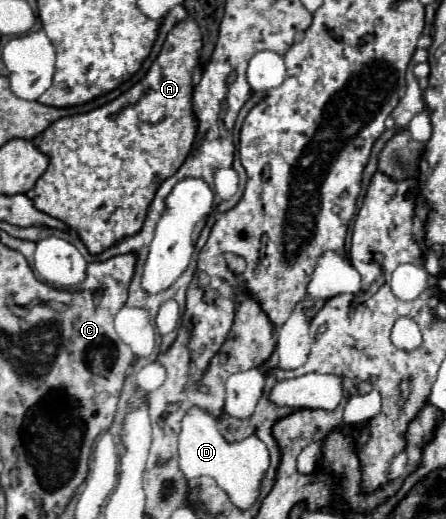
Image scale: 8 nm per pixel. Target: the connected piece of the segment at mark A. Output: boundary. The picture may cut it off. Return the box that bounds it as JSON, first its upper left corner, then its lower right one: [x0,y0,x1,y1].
[35,19,201,255]

